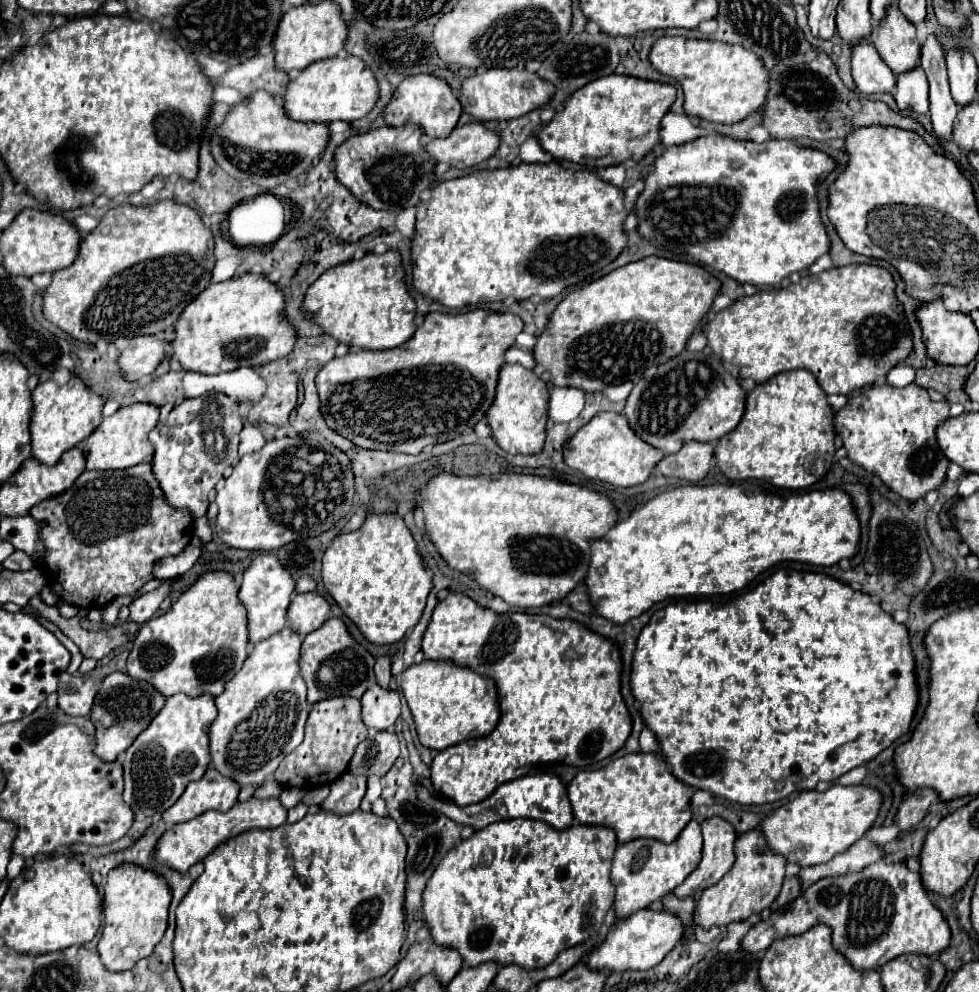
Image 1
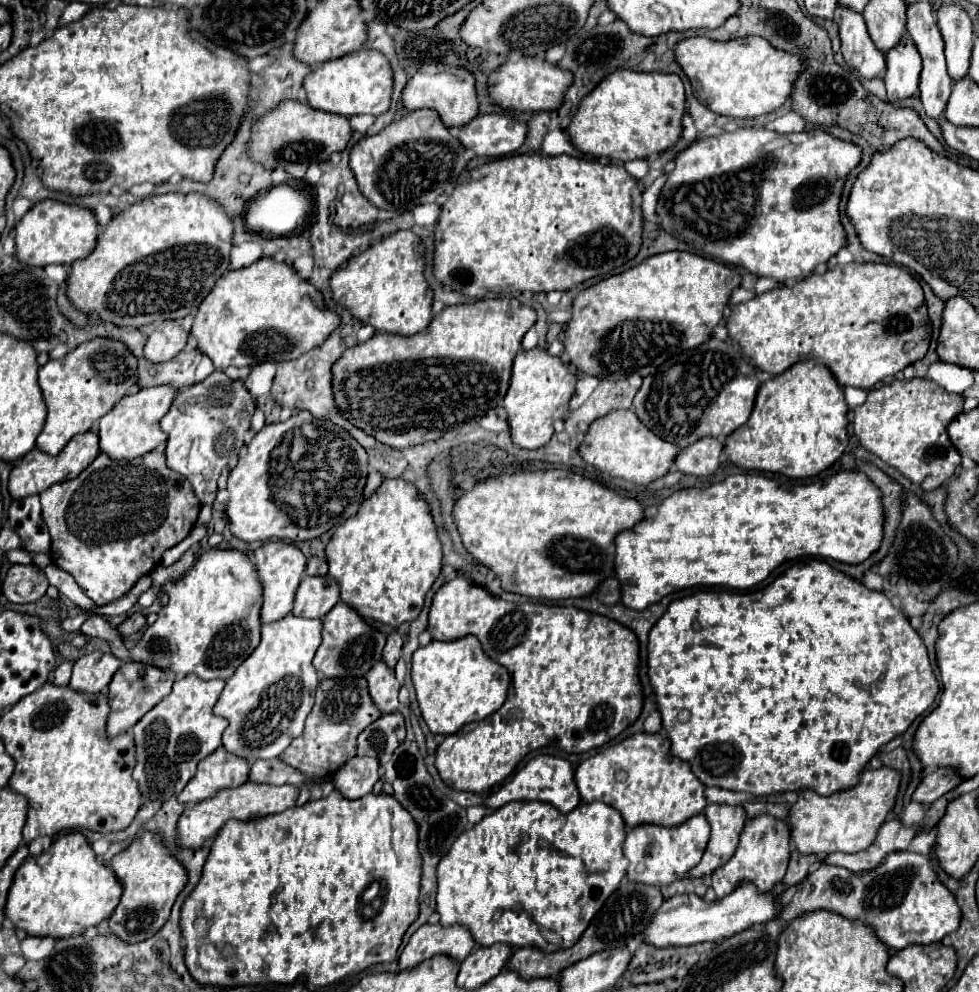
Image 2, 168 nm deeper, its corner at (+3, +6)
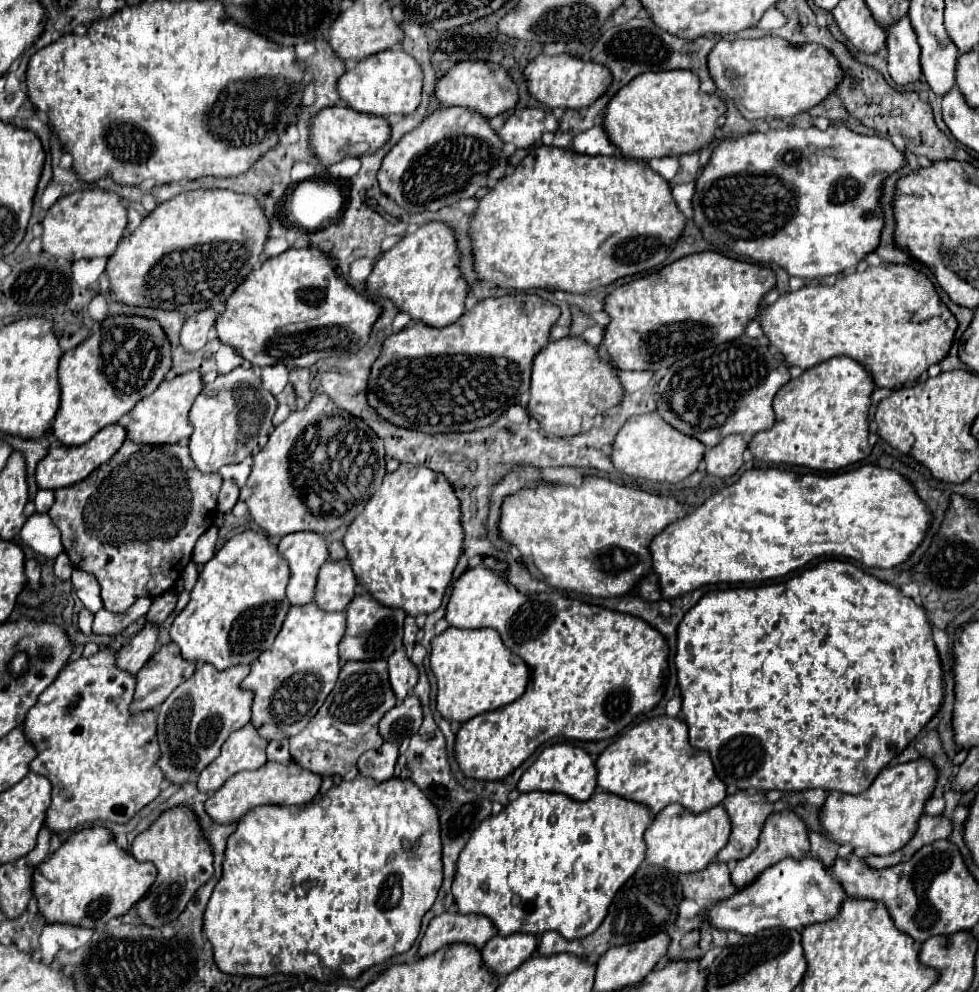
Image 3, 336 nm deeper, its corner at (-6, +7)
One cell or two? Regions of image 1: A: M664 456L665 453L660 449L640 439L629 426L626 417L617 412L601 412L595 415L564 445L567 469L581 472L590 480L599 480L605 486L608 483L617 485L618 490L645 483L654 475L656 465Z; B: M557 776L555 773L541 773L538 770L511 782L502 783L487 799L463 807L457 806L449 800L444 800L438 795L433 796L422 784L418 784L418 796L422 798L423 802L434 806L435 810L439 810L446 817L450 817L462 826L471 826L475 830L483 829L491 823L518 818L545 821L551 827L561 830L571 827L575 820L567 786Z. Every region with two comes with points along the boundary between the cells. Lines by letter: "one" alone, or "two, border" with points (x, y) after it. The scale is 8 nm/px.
A: one
B: one

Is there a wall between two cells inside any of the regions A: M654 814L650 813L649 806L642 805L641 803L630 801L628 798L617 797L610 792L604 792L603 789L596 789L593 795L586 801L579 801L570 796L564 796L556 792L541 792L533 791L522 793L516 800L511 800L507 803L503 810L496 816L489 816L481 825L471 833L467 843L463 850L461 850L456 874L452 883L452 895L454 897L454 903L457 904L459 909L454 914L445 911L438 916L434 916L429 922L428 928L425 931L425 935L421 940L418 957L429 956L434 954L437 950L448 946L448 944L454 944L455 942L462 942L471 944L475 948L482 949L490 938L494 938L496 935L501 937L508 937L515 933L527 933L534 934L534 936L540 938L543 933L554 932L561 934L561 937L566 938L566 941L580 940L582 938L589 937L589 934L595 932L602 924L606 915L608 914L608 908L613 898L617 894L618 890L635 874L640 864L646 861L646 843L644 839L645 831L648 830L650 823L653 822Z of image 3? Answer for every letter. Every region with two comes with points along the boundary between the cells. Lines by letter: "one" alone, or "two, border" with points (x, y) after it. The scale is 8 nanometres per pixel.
A: two, border (458, 912), (485, 915), (496, 927), (498, 934)

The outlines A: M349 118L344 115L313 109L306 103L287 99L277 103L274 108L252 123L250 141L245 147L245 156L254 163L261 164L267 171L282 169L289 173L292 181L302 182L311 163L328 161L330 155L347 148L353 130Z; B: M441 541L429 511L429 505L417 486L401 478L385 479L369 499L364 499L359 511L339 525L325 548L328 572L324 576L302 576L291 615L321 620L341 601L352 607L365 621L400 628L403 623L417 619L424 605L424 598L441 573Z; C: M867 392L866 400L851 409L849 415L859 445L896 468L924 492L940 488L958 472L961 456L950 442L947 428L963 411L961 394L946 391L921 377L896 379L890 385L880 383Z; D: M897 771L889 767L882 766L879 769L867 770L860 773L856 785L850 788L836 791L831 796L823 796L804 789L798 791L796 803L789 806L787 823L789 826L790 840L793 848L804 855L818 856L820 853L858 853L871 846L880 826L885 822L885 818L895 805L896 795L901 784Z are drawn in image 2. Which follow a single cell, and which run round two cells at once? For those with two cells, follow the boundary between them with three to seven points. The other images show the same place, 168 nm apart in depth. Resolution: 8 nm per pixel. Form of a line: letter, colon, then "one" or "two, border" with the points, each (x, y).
A: one
B: two, border (327, 573), (338, 587), (340, 600)
C: one
D: one

